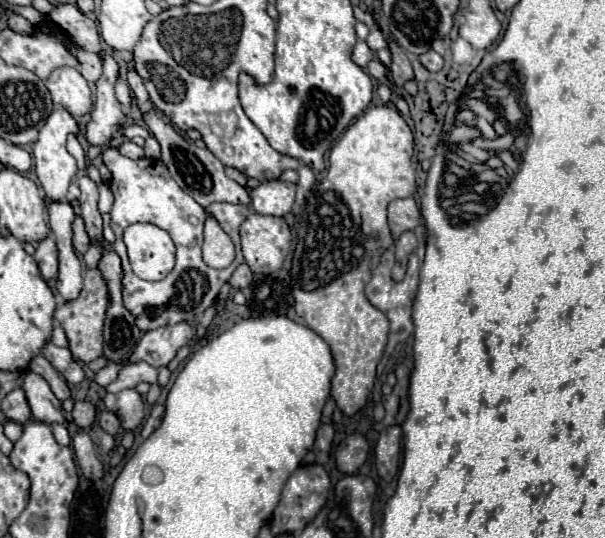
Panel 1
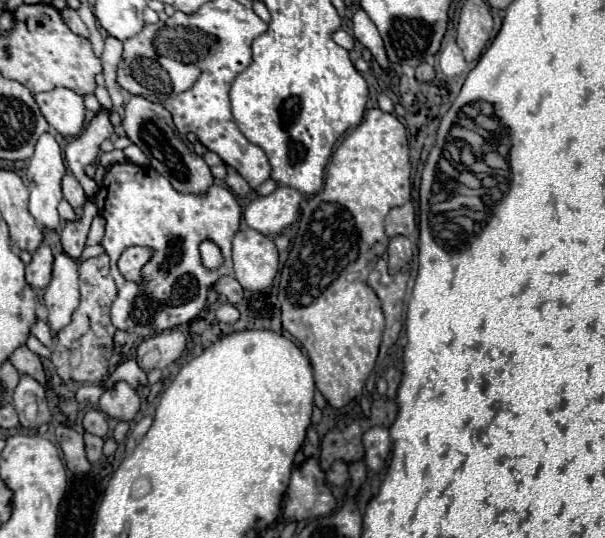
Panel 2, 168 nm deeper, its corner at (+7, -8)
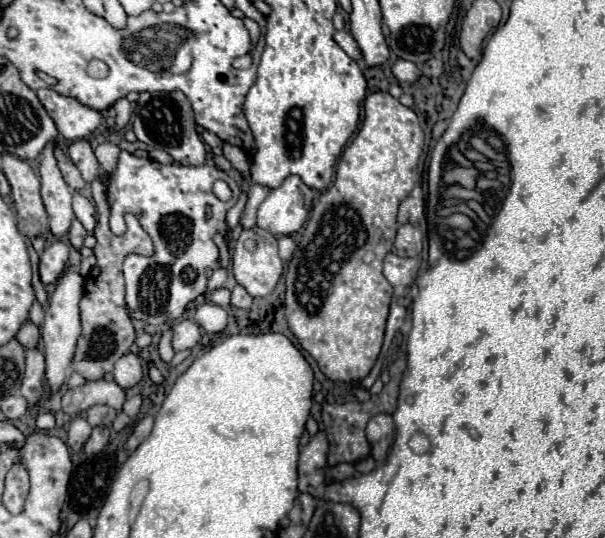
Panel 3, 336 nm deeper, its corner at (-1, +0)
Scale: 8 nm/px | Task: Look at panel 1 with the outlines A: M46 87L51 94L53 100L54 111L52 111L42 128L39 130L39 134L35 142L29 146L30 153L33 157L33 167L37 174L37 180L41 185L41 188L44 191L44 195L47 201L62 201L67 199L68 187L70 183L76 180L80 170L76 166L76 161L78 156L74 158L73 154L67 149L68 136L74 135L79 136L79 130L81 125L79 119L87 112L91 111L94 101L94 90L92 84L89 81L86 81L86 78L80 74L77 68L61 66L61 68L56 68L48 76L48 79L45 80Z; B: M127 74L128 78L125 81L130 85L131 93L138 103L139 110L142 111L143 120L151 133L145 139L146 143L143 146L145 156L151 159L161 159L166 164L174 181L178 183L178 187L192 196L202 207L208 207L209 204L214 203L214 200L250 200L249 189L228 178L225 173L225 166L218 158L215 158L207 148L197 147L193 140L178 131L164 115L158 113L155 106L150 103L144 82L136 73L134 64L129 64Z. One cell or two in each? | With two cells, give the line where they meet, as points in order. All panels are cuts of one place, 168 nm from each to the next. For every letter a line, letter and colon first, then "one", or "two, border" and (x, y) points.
A: two, border (55, 107), (64, 107), (78, 120)
B: two, border (150, 135), (160, 146), (161, 158)

